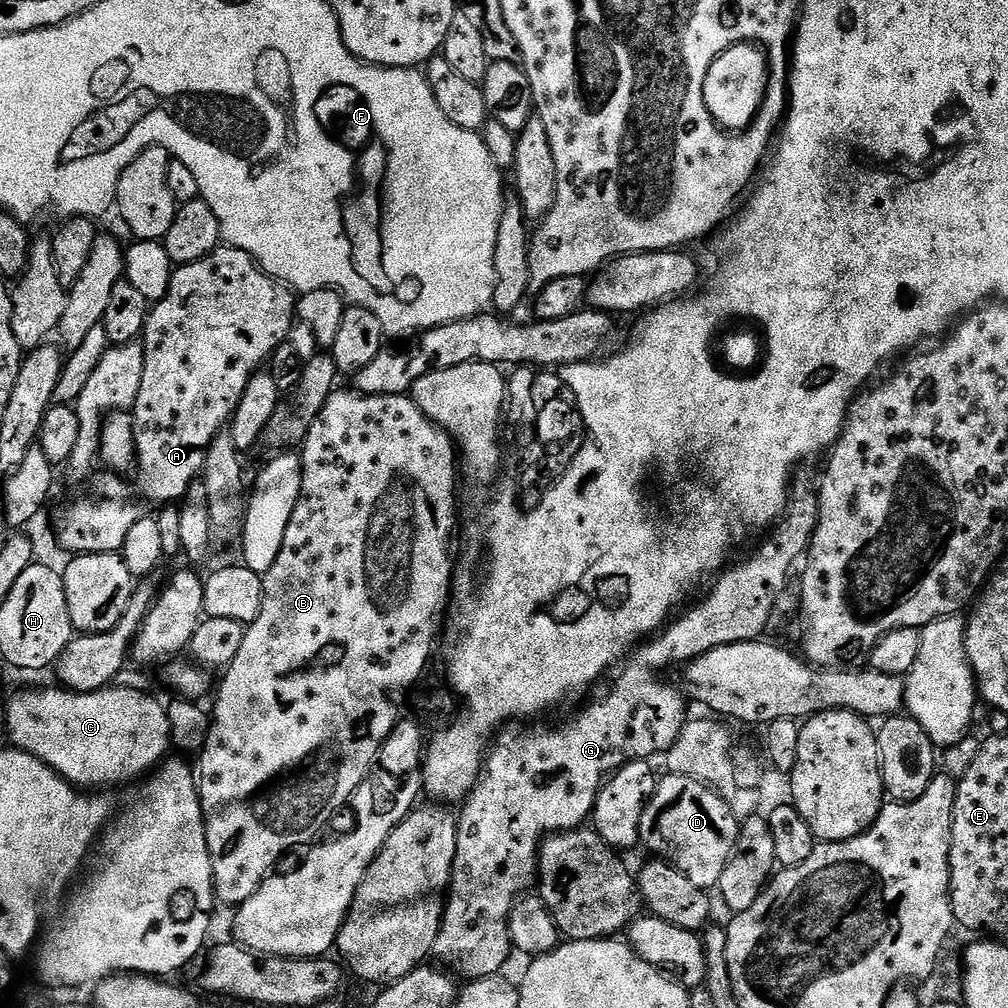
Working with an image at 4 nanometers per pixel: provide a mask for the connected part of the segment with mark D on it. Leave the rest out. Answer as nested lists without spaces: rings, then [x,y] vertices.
[[[665,775],[648,801],[640,827],[641,841],[661,860],[673,864],[694,886],[712,890],[738,848],[742,828],[716,789],[685,776]]]

